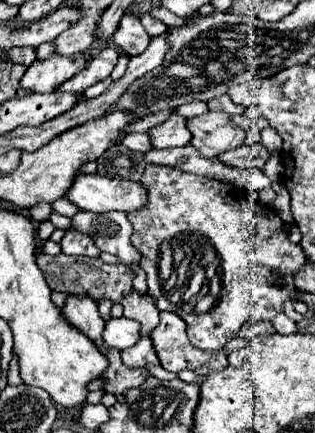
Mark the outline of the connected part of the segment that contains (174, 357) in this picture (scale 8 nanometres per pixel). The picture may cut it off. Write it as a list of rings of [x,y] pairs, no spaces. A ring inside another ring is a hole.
[[[161,313],[161,321],[151,331],[151,339],[161,365],[169,371],[191,369],[205,377],[211,371],[223,369],[228,365],[225,351],[201,351],[193,347],[187,339],[185,321],[175,313]]]

